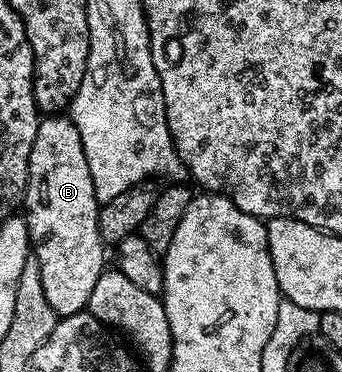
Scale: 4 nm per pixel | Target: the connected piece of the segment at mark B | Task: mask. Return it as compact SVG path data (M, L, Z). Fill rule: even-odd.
M63 113L41 117L40 127L34 136L34 148L30 148L28 193L24 196L24 206L28 210L26 221L30 250L40 265L42 288L50 308L54 308L60 318L79 314L87 307L90 292L94 292L98 276L102 276L106 269L106 243L98 232L101 205L94 192L94 180L90 180L90 164L86 164L86 148L82 148L82 136L71 117Z

